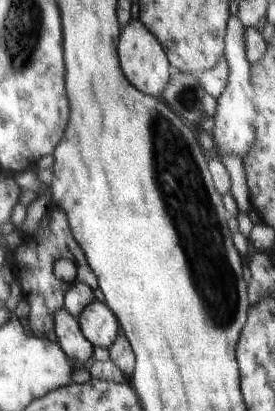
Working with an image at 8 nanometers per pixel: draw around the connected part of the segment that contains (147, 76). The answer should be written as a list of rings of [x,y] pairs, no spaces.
[[[138,19],[127,23],[123,28],[117,41],[117,54],[126,79],[142,93],[158,98],[162,95],[172,67],[160,42],[144,27],[144,24]]]

